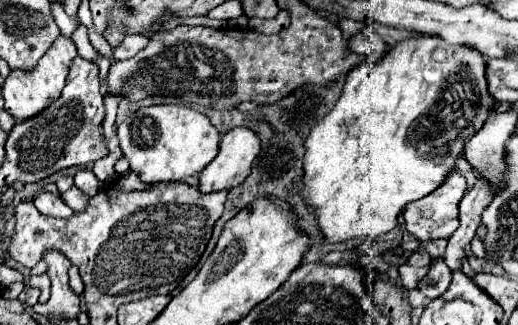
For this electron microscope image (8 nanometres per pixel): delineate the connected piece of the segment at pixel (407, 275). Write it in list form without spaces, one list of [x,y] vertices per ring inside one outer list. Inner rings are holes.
[[[407,264],[399,266],[399,276],[401,276],[401,282],[407,290],[413,290],[417,286],[417,282],[421,280],[421,276],[425,276],[425,274],[427,274],[427,268],[413,268]]]

